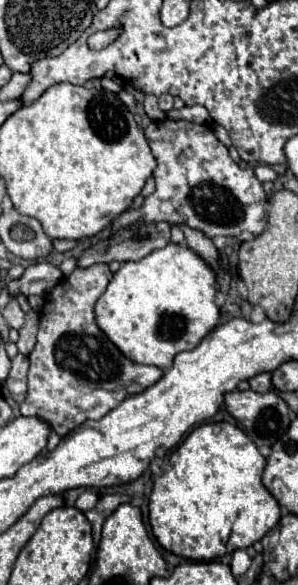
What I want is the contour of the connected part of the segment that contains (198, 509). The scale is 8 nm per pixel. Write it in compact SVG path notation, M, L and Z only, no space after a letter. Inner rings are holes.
M204 423L196 427L178 449L164 461L162 475L154 481L148 501L148 521L156 541L170 553L192 559L212 561L236 549L246 549L260 541L280 519L280 505L262 485L260 477L266 459L260 455L252 439L232 423Z

